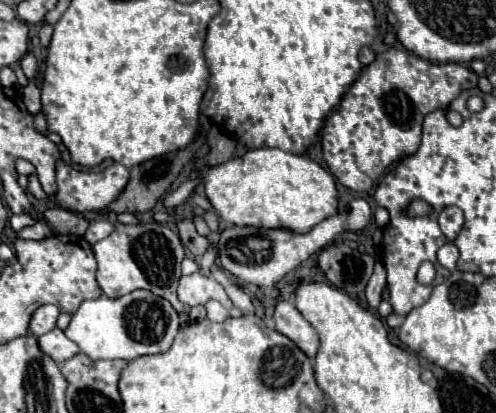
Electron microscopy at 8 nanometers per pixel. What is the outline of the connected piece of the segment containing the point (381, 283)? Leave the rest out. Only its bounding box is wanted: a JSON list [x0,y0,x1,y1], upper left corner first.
[365,262,387,308]

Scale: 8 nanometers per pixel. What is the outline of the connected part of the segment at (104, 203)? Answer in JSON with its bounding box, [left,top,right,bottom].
[53,162,129,214]

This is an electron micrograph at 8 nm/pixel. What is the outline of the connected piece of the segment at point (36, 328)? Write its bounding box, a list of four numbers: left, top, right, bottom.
[29,304,59,336]

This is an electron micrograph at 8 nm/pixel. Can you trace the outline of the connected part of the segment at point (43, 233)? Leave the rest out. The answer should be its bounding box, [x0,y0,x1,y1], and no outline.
[21,220,53,240]

